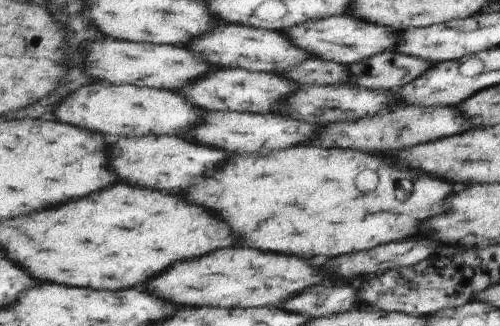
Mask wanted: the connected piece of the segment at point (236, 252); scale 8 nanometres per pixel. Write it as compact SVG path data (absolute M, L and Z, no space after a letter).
M222 248L202 258L176 262L172 270L164 270L148 282L148 290L162 300L178 306L222 306L222 308L252 308L252 306L278 306L296 296L300 290L318 284L324 274L302 258L284 254L268 254L250 248Z

